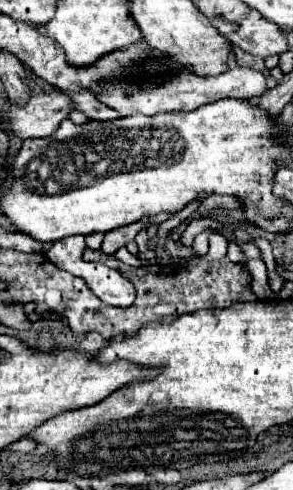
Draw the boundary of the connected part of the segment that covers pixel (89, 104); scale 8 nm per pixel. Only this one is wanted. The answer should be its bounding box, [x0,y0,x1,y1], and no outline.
[66,90,120,120]

